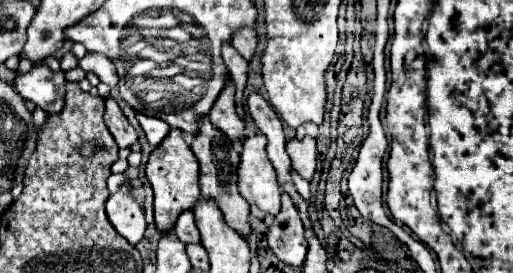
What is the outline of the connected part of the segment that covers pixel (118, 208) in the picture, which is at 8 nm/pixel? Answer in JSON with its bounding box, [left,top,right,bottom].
[106,194,146,246]

